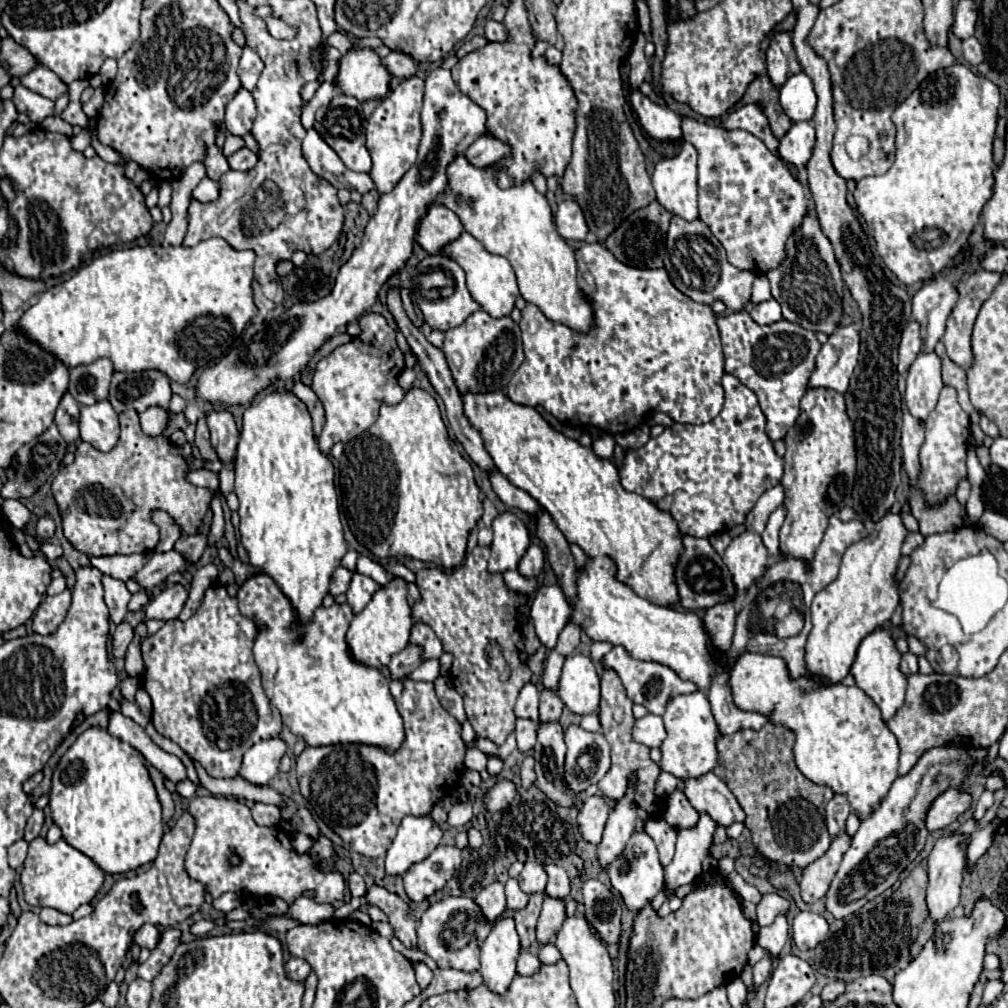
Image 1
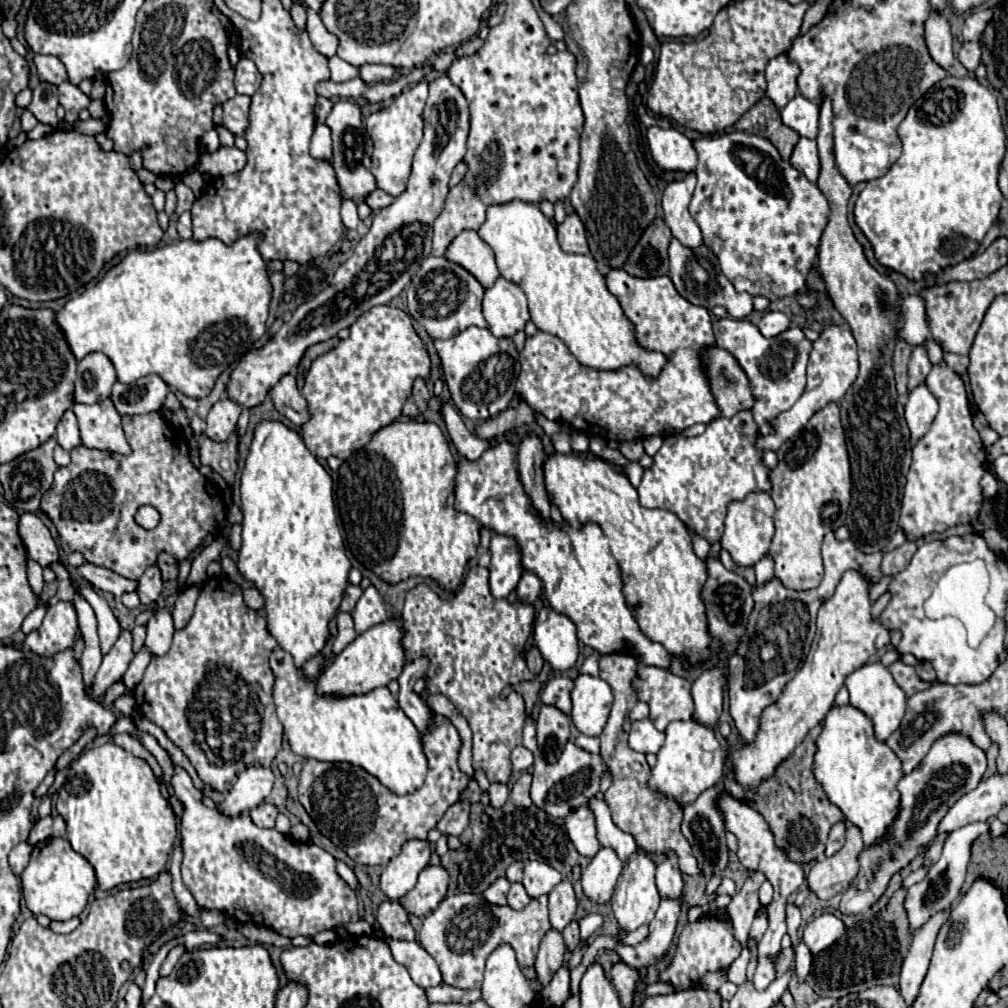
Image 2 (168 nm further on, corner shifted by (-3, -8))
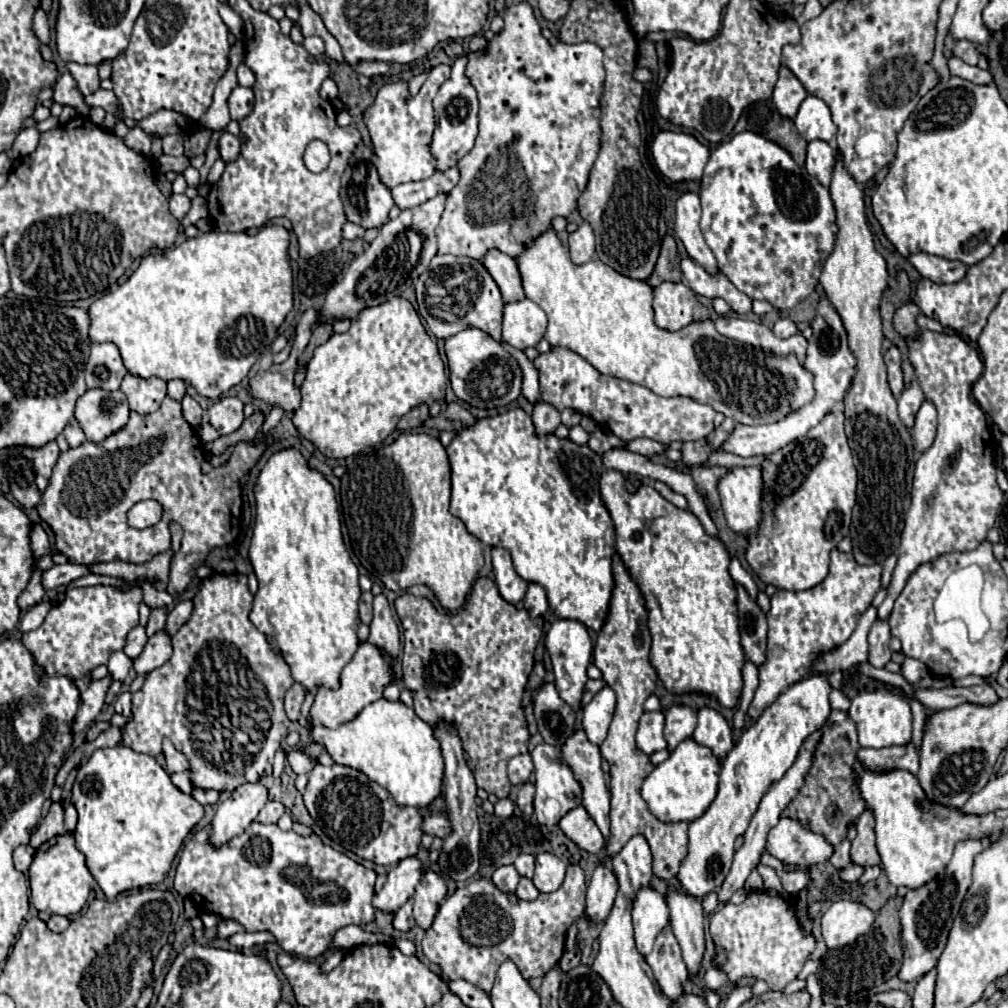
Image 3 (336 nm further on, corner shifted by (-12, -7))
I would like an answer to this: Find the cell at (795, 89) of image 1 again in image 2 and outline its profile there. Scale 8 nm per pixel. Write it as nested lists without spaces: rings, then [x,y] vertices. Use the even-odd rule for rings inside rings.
[[[803,95],[793,97],[785,109],[781,109],[783,123],[795,129],[801,137],[815,139],[819,127],[819,105],[815,101],[805,99]]]

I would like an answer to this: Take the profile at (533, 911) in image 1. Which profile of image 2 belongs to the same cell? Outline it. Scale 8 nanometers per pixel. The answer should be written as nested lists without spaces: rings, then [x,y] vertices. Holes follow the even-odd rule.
[[[459,893],[445,897],[439,907],[423,919],[419,943],[437,961],[447,985],[459,989],[479,989],[483,981],[485,961],[493,949],[507,943],[515,949],[519,967],[531,967],[535,963],[539,943],[549,929],[551,925],[547,917],[547,895],[531,899],[525,909],[515,911],[509,905],[491,905],[475,893]]]

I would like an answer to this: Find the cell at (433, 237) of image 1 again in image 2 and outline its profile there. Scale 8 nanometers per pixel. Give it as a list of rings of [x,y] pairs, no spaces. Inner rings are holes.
[[[475,231],[457,235],[453,245],[449,245],[449,253],[445,253],[445,257],[473,273],[483,287],[491,287],[501,275],[495,265],[493,249]]]

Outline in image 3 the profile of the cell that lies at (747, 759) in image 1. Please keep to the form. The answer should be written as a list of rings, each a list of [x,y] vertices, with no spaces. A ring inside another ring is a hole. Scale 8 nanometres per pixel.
[[[832,710],[828,722],[824,724],[822,738],[814,750],[812,766],[804,776],[804,784],[798,796],[788,804],[788,808],[784,808],[782,818],[798,820],[804,828],[822,834],[832,846],[838,846],[840,840],[846,838],[848,824],[854,824],[858,816],[866,810],[864,800],[858,798],[858,792],[854,788],[854,774],[852,774],[852,764],[856,760],[858,748],[860,744],[854,720],[850,720],[846,712]]]

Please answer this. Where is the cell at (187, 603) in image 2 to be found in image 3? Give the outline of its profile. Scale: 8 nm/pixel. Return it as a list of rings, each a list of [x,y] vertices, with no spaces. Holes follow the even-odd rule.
[[[184,600],[180,604],[176,604],[176,608],[168,614],[168,622],[166,622],[166,632],[172,636],[174,632],[178,632],[178,628],[182,624],[186,624],[186,620],[190,618],[190,612],[194,610],[194,602],[192,600]]]

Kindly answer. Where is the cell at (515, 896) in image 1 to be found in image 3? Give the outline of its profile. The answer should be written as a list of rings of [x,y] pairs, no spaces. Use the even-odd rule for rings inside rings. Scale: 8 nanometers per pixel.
[[[522,878],[520,884],[518,884],[518,890],[516,890],[516,896],[520,900],[536,900],[538,898],[538,888],[532,884],[530,878]]]

